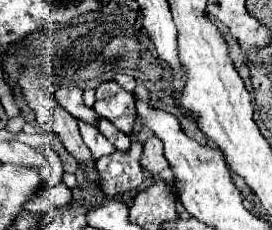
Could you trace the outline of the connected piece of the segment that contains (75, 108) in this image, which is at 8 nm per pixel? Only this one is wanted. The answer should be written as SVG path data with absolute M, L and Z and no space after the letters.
M62 86L62 88L58 88L56 90L56 100L76 120L82 120L82 122L98 128L100 116L92 108L84 106L84 102L82 102L82 90L78 86Z

